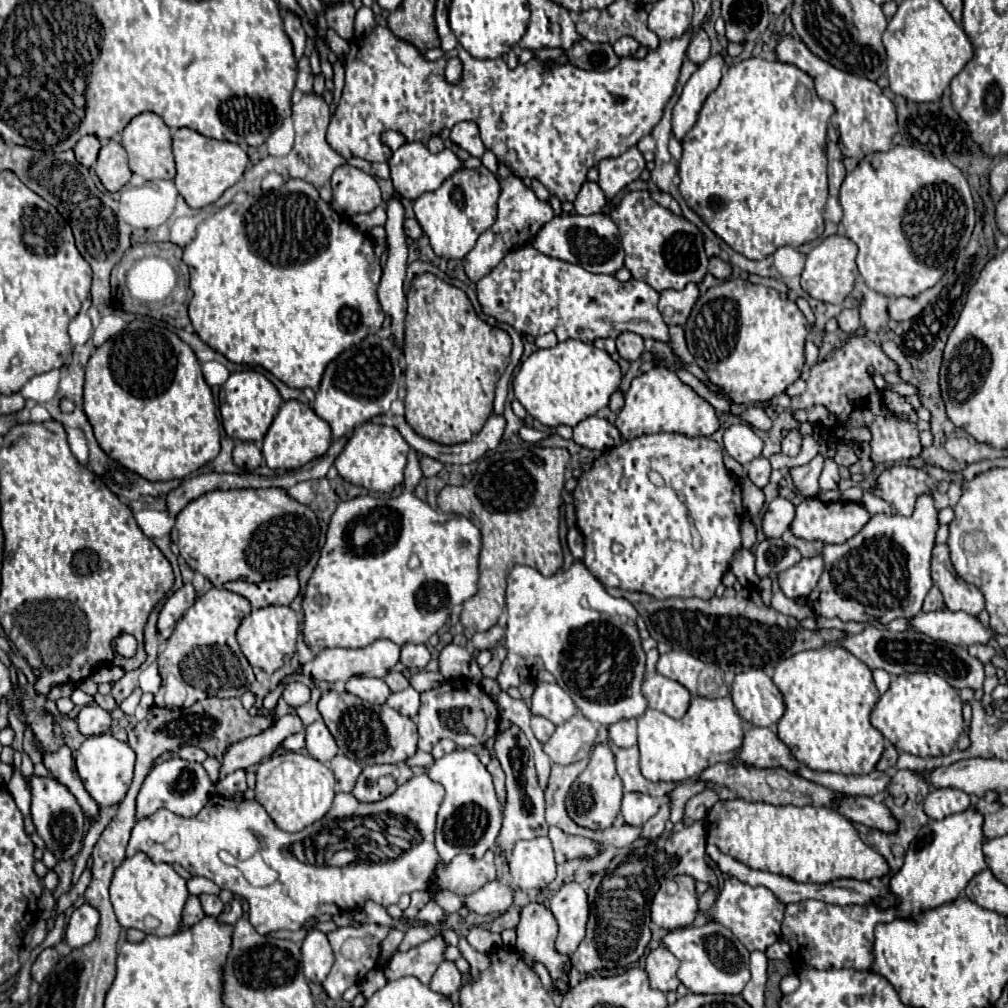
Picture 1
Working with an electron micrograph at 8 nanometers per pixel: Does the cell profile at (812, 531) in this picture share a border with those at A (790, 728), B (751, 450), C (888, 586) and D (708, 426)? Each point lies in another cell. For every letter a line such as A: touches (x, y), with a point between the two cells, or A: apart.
A: apart
B: apart
C: touches (851, 536)
D: apart

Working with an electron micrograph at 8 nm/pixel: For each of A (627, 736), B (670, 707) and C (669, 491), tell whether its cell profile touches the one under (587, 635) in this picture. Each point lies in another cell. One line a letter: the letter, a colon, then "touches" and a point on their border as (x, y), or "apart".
A: touches (622, 719)
B: touches (643, 692)
C: touches (592, 574)

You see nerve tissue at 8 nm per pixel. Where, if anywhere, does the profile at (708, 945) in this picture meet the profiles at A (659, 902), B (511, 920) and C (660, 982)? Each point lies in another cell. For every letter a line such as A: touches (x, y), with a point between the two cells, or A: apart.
A: touches (680, 927)
B: apart
C: touches (675, 957)

